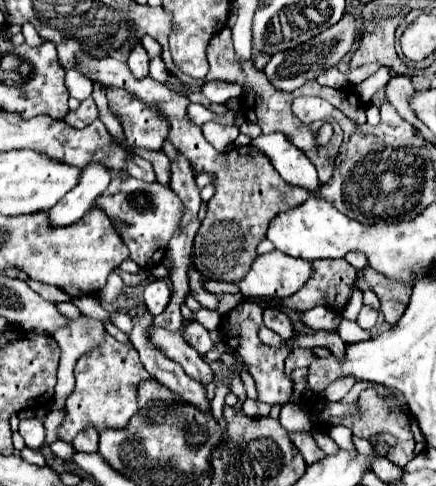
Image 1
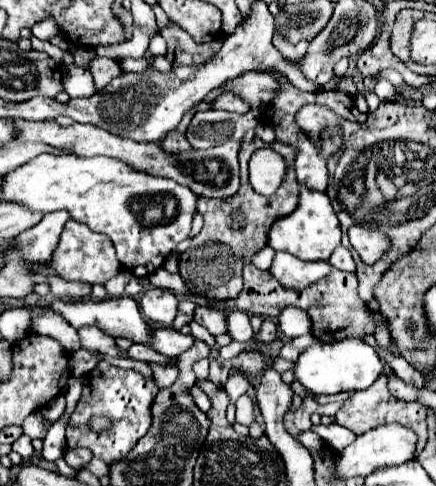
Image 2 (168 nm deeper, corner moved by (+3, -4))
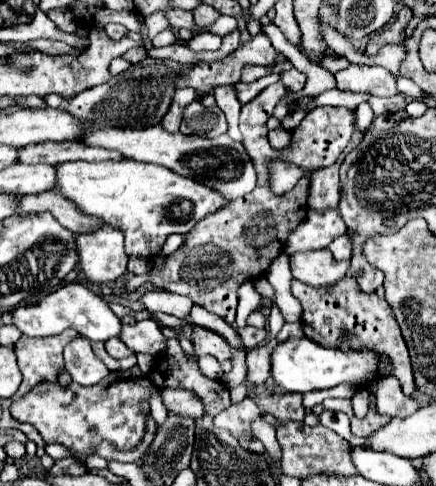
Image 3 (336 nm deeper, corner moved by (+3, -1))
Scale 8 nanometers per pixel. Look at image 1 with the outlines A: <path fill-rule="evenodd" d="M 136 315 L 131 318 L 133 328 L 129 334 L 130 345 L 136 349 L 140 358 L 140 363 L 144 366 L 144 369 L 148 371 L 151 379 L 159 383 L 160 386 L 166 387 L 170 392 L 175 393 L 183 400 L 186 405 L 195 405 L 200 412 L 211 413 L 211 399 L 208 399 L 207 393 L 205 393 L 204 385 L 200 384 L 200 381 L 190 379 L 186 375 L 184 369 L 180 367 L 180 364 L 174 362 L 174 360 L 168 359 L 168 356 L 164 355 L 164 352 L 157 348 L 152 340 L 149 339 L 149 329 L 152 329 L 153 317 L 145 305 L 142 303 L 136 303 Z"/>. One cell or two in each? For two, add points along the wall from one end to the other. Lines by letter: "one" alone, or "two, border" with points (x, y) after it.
A: one

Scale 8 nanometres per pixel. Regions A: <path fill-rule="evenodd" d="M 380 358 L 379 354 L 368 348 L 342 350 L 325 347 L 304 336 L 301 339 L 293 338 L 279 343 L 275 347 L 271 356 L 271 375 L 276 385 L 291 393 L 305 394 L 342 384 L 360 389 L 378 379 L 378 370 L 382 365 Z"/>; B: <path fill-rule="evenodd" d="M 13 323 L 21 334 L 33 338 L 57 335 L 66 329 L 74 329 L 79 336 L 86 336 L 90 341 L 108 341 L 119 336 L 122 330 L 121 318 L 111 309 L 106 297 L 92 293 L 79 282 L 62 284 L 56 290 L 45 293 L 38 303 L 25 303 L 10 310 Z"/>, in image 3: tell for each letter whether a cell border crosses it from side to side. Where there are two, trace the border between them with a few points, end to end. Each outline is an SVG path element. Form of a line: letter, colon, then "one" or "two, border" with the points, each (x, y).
A: one
B: one

